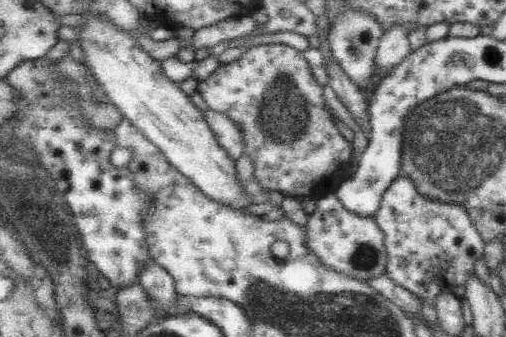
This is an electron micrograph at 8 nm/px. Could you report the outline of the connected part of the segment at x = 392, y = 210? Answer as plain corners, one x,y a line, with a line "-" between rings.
402,171
397,181
386,192
382,209
375,215
382,230
386,233
386,244
390,253
390,264
387,272
398,284
407,287
411,292
435,306
438,296
445,293
458,293
464,288
469,276
474,274
476,260
483,257
485,243
481,233
473,224
473,218
462,204
444,202
438,198
428,198
418,191
418,184
410,174

